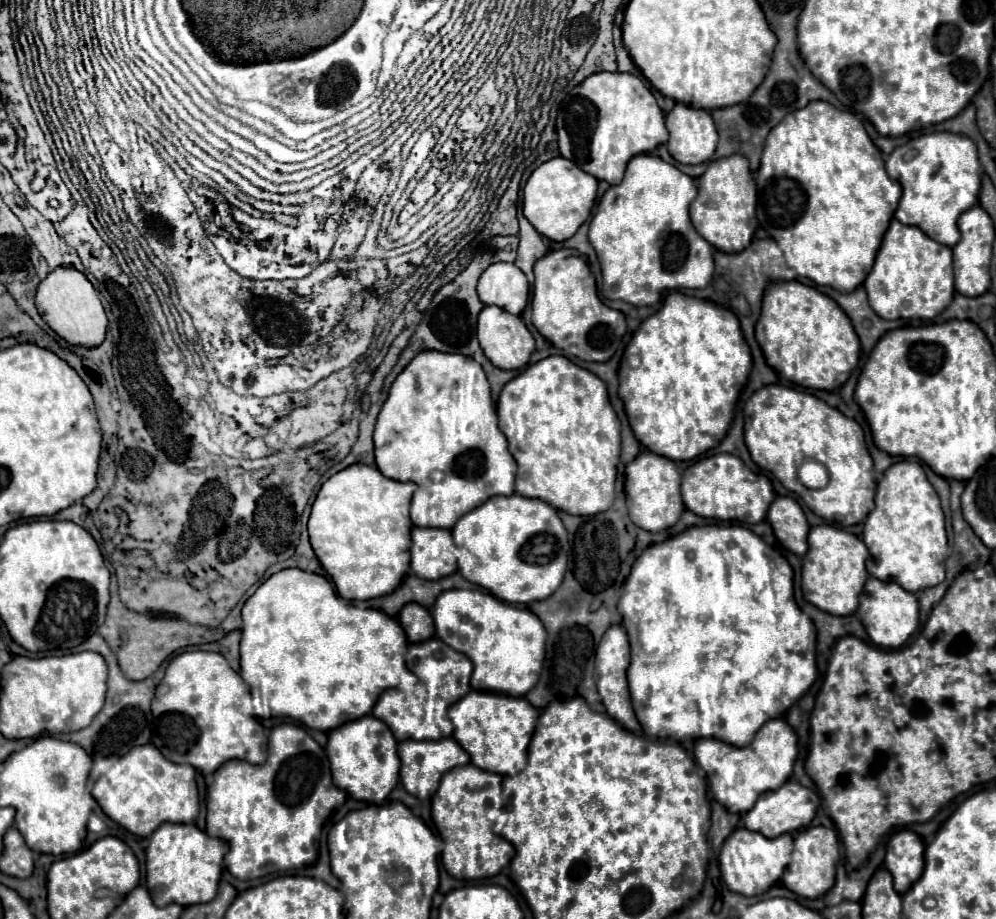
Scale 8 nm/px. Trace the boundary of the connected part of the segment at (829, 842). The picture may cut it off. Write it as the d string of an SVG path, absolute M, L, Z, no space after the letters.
M809 827L801 833L795 833L793 839L793 859L784 872L782 882L805 899L817 899L825 895L835 885L835 865L839 859L839 841L833 829L827 827Z

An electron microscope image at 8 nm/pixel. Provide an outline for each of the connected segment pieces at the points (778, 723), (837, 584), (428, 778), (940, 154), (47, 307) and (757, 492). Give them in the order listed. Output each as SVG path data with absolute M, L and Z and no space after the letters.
M771 719L757 731L753 743L745 749L733 749L717 739L695 741L695 759L707 775L713 797L727 807L727 811L745 813L763 791L779 789L779 785L791 777L797 759L797 735L783 719Z
M819 525L809 531L809 551L803 557L803 597L831 615L851 615L859 605L859 595L869 577L865 569L867 547L865 543L843 529Z
M439 739L439 741L401 741L399 743L399 759L401 759L401 783L403 783L403 787L411 795L415 795L419 799L431 797L435 793L435 789L439 787L439 781L441 781L443 773L447 773L453 767L467 765L469 763L467 753L453 739Z
M947 131L921 135L907 145L897 147L887 157L887 173L903 189L895 219L903 225L923 229L933 241L955 247L955 241L959 241L957 221L961 213L971 209L971 205L977 205L979 199L979 167L977 145L963 135Z
M57 267L47 275L45 281L41 281L37 289L37 309L43 321L71 345L97 347L105 339L107 317L105 317L103 305L93 285L75 267Z
M729 453L711 455L687 467L685 477L681 481L681 489L685 507L695 515L707 519L743 523L749 517L749 505L751 505L751 525L761 523L765 519L767 509L775 499L771 481L765 475L755 475L739 457Z

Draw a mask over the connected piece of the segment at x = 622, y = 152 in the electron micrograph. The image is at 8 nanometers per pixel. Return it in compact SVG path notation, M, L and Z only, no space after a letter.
M593 73L581 85L573 87L561 103L557 115L557 135L559 153L565 159L573 161L585 173L607 181L609 185L617 185L623 179L627 161L631 157L639 153L649 153L669 139L669 133L665 129L665 115L659 109L653 93L645 87L645 83L639 77L631 73Z

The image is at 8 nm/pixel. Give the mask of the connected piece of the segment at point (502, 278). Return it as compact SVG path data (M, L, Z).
M495 263L479 277L477 293L483 305L497 305L521 315L529 301L529 283L525 273L513 263Z

